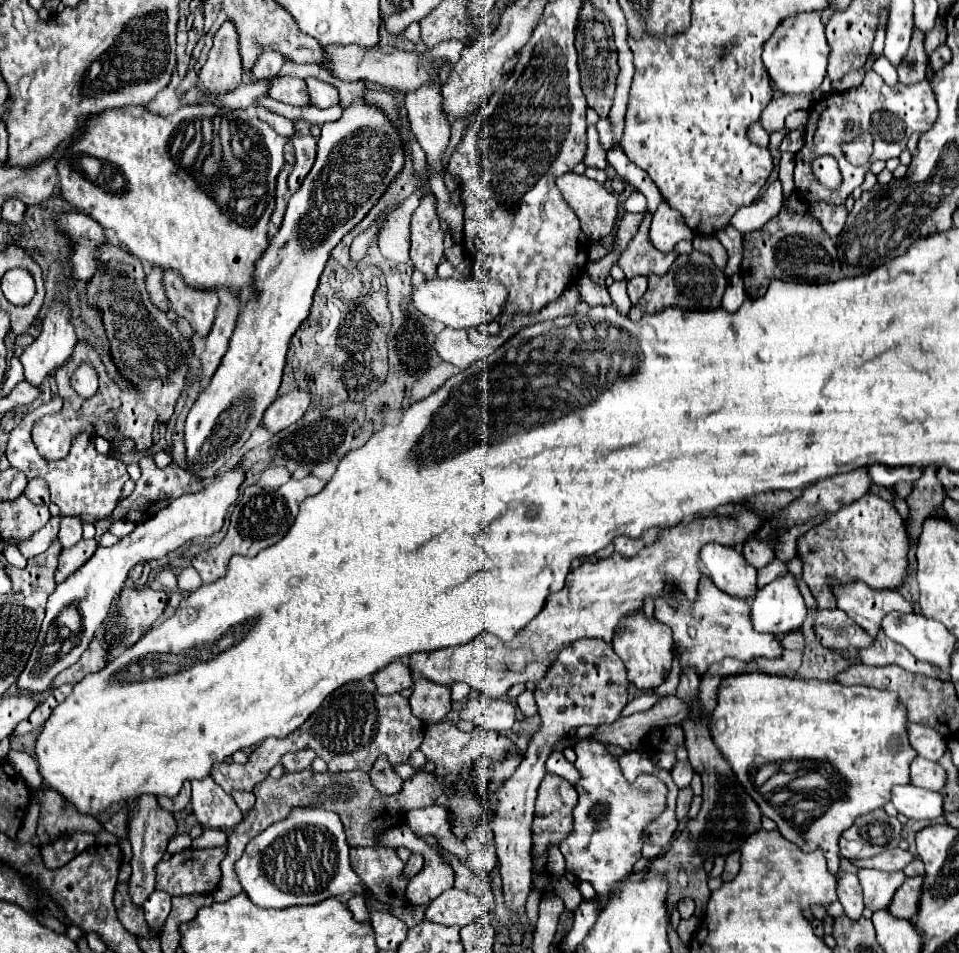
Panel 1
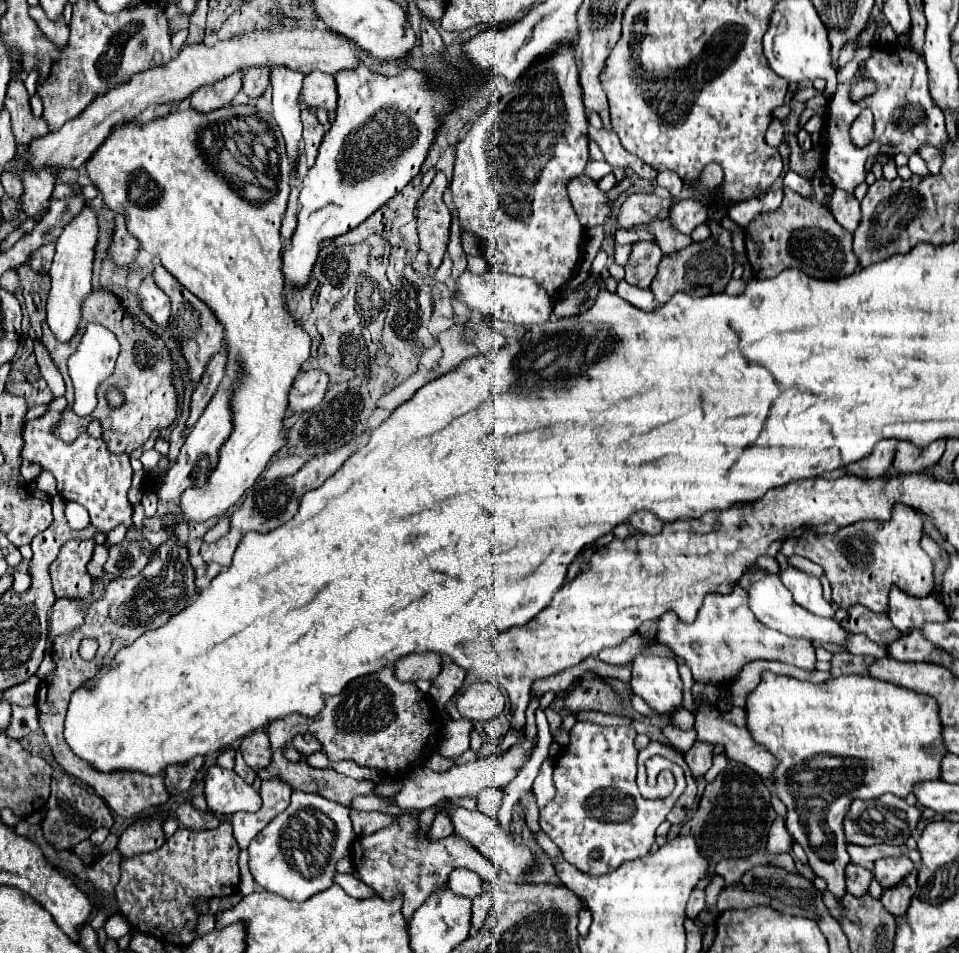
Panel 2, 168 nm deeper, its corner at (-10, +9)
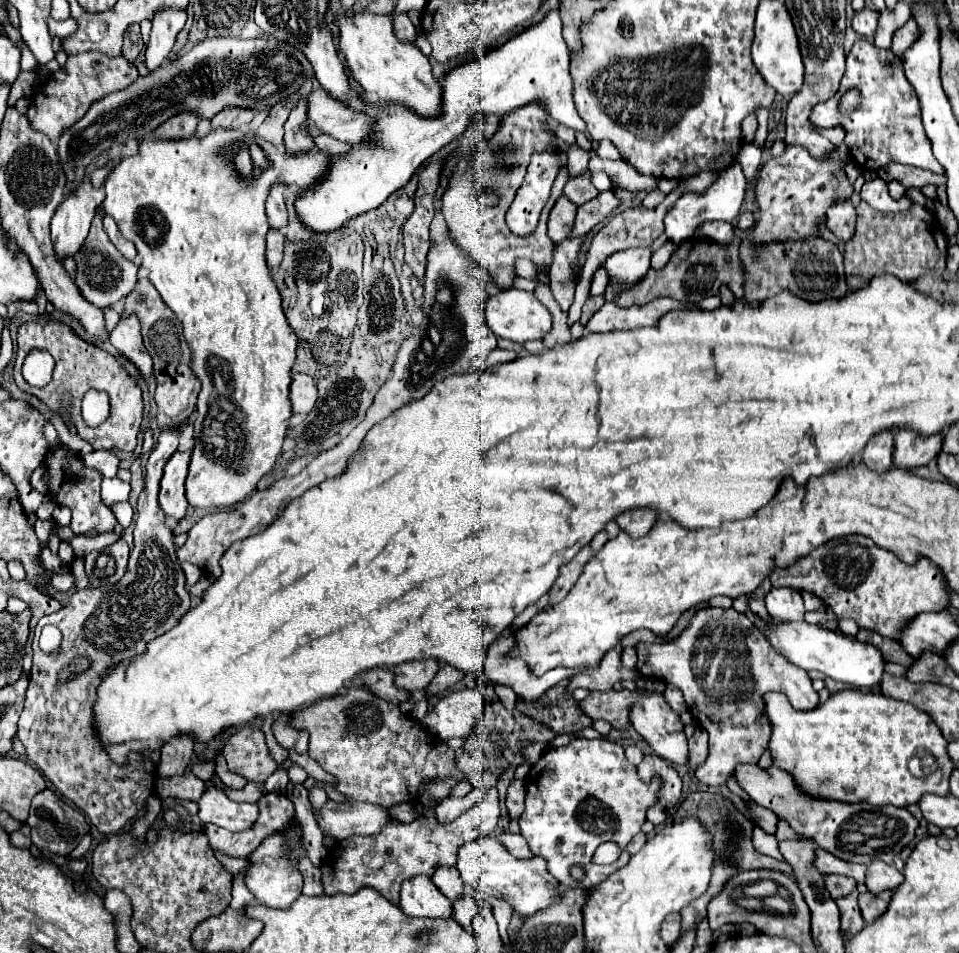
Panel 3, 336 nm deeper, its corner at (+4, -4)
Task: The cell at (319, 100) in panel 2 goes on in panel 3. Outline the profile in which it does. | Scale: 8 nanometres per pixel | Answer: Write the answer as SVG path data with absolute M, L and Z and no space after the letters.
M313 90L307 102L309 124L319 126L335 140L363 144L373 134L373 118L369 114L345 106L343 102L331 98L325 90Z

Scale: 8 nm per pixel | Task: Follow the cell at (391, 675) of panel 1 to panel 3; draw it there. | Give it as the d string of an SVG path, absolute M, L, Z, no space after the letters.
M433 658L421 660L421 662L403 662L401 666L393 670L395 670L395 680L397 680L395 684L413 692L413 690L421 690L429 686L429 682L435 678L439 670L439 662Z

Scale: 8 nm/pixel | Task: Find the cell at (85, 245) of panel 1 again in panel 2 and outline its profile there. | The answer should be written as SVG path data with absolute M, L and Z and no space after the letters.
M117 215L113 223L115 223L115 227L111 233L111 243L107 247L107 253L115 265L125 267L135 259L137 249L139 249L139 241L127 231L125 219L121 215Z

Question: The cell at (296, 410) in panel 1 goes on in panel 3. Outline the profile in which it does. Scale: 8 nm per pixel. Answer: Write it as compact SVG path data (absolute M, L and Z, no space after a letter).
M293 374L291 382L291 404L295 414L309 414L317 400L315 380L307 374Z

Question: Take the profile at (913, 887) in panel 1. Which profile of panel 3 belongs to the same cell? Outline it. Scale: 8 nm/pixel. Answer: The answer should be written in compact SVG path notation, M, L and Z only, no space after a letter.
M885 890L885 892L879 892L879 894L871 894L871 892L865 892L865 894L859 894L859 908L861 908L861 916L865 922L873 922L877 920L889 906L891 902L891 890Z

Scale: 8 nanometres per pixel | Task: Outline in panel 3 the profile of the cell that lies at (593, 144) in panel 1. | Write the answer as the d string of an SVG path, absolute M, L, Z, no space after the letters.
M585 172L583 176L571 178L571 180L565 184L563 194L565 194L575 206L583 206L583 204L587 204L589 200L593 200L593 198L599 196L599 192L597 192L595 186L591 184L591 178L589 178L589 176L591 176L591 174Z

